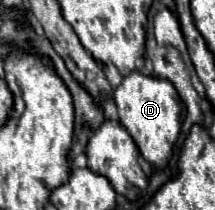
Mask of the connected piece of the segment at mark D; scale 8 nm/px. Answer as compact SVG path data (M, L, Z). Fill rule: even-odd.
M130 72L124 76L122 84L114 90L114 102L118 106L118 114L122 118L122 126L128 130L132 140L136 142L144 160L154 168L166 168L174 144L180 136L180 96L168 80L144 76L142 72Z

